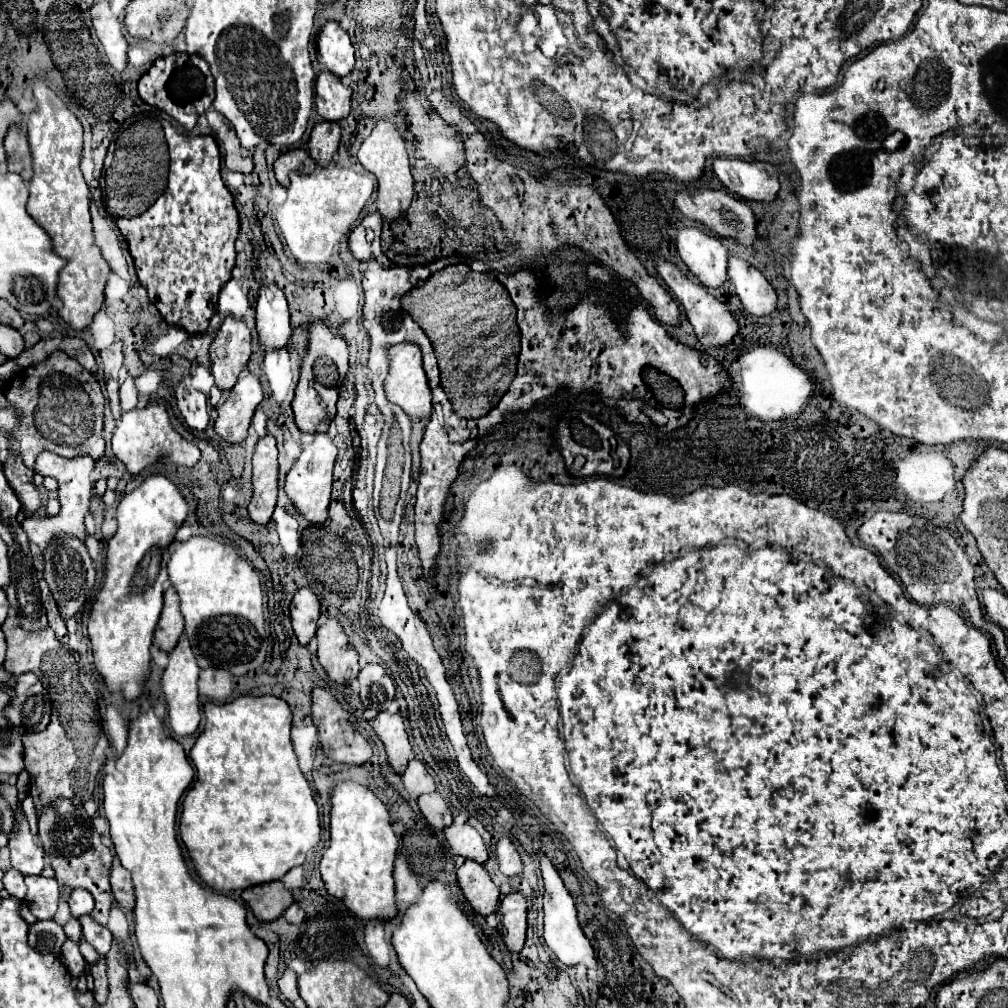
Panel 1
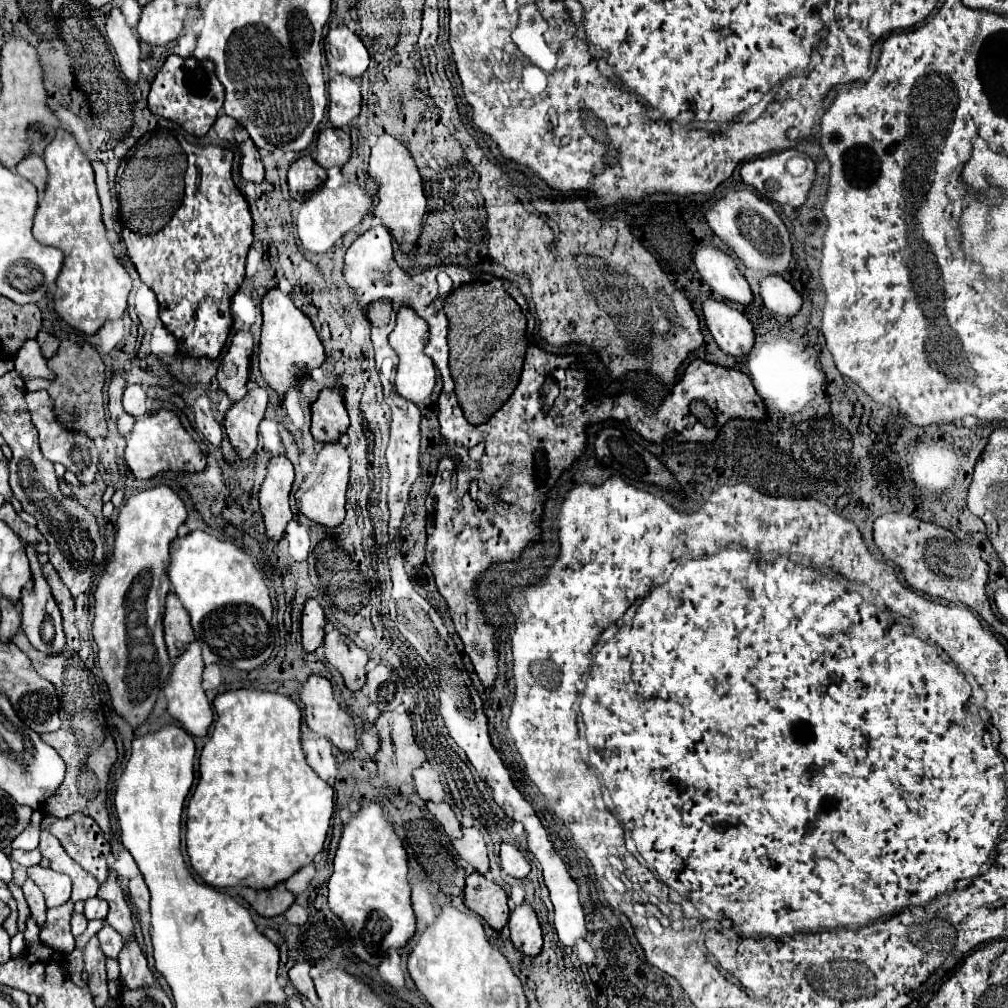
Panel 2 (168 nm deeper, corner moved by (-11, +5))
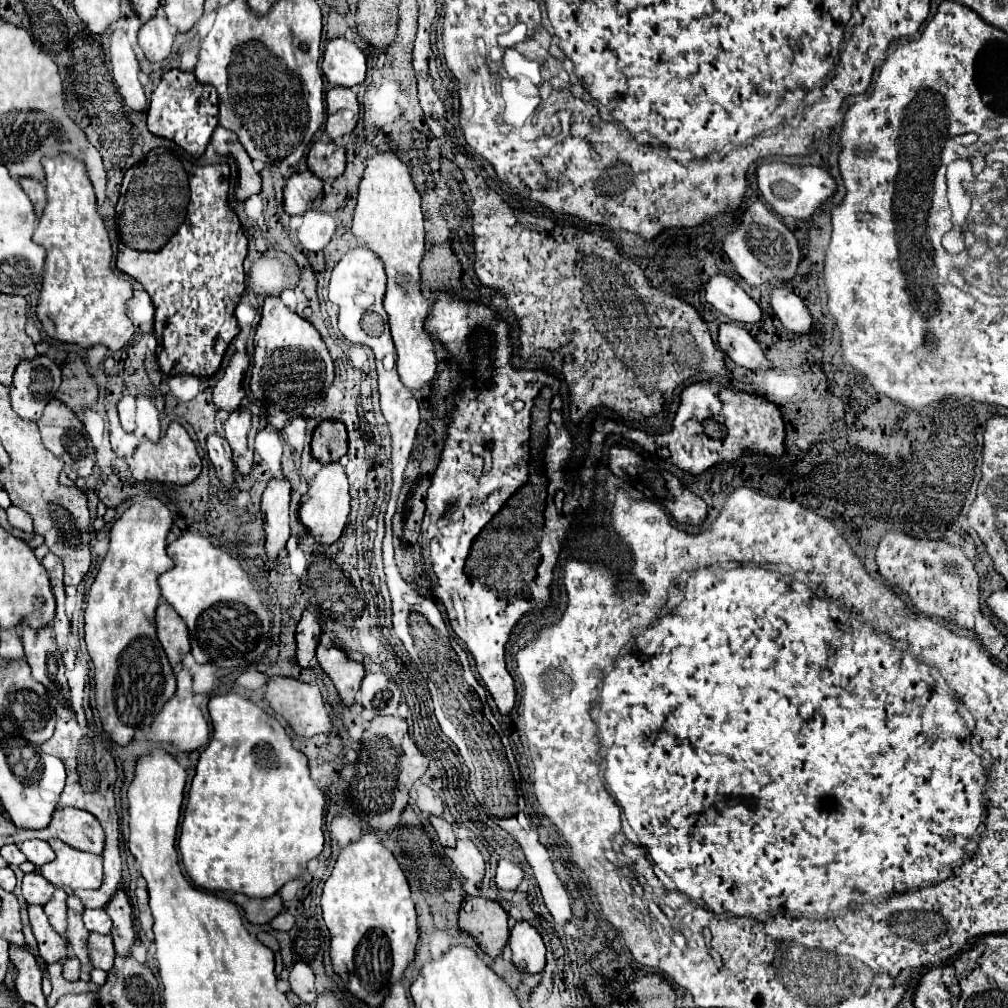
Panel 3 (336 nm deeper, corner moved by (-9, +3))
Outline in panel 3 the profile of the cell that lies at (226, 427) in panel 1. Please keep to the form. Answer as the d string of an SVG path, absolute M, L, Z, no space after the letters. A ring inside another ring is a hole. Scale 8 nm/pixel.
M243 401L225 421L225 439L233 449L233 463L241 475L247 475L253 467L253 439L259 431L259 413L261 409Z

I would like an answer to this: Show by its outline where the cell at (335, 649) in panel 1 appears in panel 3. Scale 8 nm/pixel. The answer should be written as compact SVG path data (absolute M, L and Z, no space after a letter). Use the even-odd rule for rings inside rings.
M317 647L317 661L323 667L323 671L333 679L339 697L345 705L353 705L355 693L361 687L361 681L365 677L365 667L359 661L349 659L339 647Z

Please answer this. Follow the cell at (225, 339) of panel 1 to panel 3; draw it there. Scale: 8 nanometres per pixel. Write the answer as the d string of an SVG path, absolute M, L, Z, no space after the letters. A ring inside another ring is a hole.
M233 353L227 369L225 369L225 375L221 381L217 381L217 385L213 387L213 403L217 405L217 409L223 409L223 411L235 411L243 399L243 387L241 387L241 381L243 381L243 375L249 367L249 355L247 353Z

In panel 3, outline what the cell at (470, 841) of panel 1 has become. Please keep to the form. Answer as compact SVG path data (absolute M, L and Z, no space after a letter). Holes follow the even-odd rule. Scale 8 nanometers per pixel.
M457 841L457 845L451 849L445 849L445 855L455 863L455 867L461 871L461 875L469 881L481 881L485 871L485 861L481 857L481 851L475 847L473 841Z

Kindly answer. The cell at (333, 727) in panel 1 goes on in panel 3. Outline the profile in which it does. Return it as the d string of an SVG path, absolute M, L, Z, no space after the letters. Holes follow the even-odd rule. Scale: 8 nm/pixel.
M275 677L275 679L269 679L265 699L279 715L283 715L289 721L293 731L301 737L313 737L313 735L321 735L321 733L327 735L327 733L335 731L335 725L323 705L321 691L313 683L303 683L293 677Z

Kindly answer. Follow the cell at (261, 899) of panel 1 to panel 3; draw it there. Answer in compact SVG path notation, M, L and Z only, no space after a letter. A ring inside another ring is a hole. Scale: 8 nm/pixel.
M235 893L233 901L243 907L245 917L251 923L259 923L259 925L261 923L269 923L283 909L281 895L273 895L269 899L251 899L251 897L243 895L243 893Z

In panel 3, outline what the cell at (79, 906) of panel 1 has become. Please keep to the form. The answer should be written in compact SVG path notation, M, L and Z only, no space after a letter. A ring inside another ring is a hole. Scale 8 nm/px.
M85 909L83 923L89 931L95 931L95 933L109 933L111 931L109 915L103 909Z

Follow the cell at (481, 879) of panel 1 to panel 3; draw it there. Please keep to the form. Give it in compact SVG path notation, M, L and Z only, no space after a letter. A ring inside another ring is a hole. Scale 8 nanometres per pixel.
M481 895L467 897L461 903L459 927L471 933L489 957L497 957L509 939L507 911L491 899Z

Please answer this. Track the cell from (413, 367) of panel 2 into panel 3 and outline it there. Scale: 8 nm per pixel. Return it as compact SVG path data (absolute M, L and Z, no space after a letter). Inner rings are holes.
M395 151L375 153L367 159L367 167L359 183L351 229L355 237L359 237L363 245L369 245L369 249L375 251L385 263L387 291L383 307L389 315L389 327L393 331L399 377L409 391L419 391L433 379L437 367L433 341L423 329L425 317L429 313L429 301L421 295L419 289L419 263L425 253L425 233L421 195L407 165L395 155Z

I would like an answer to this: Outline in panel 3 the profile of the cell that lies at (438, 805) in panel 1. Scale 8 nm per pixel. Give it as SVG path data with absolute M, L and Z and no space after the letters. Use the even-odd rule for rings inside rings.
M431 815L431 825L435 827L435 831L437 831L437 835L439 835L439 843L441 843L443 847L455 847L457 837L455 837L455 833L453 833L453 827L451 827L445 819Z

